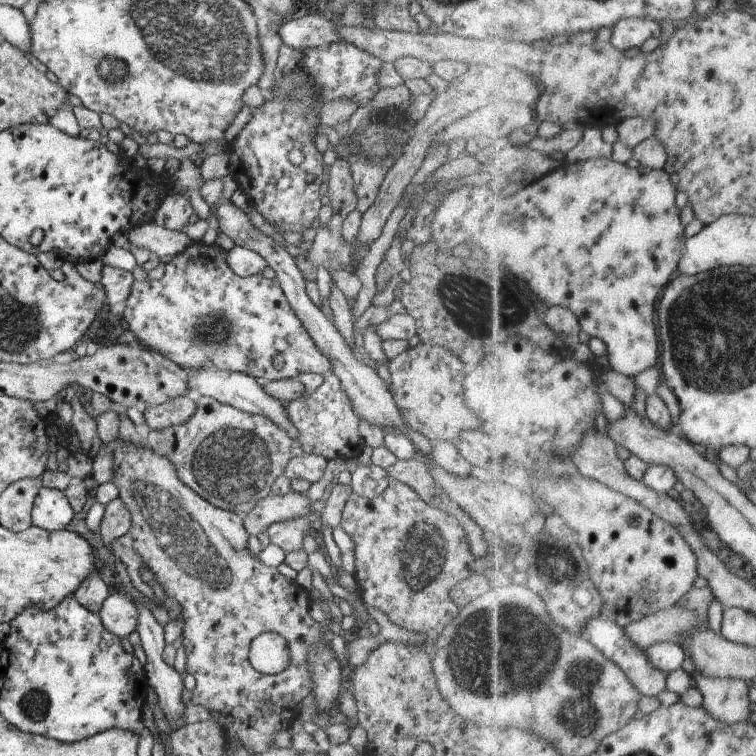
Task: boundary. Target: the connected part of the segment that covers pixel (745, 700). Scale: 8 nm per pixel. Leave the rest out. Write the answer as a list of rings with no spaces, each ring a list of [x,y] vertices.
[[[696,671],[696,689],[703,696],[703,705],[713,718],[735,724],[747,722],[751,716],[749,686],[737,678],[709,678]]]

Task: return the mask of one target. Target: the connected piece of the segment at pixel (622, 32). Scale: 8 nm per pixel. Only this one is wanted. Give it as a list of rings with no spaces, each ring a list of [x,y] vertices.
[[[623,18],[612,28],[610,43],[619,50],[641,46],[649,38],[659,38],[661,26],[651,18]]]

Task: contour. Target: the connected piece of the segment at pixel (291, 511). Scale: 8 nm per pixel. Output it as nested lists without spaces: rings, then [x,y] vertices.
[[[290,490],[284,495],[269,494],[242,516],[242,527],[249,535],[258,536],[273,523],[308,515],[310,508],[311,503],[305,493]]]

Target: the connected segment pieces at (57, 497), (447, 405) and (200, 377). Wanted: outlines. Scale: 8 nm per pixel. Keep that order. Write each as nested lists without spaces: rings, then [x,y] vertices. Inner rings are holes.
[[[39,488],[30,510],[31,525],[46,531],[64,529],[73,517],[73,510],[59,490]]]
[[[417,343],[387,362],[390,393],[399,413],[414,432],[428,440],[453,442],[461,431],[477,431],[471,409],[461,394],[467,366],[448,349],[430,343]]]
[[[177,370],[177,374],[187,382],[187,388],[194,396],[211,397],[217,402],[231,405],[245,414],[265,416],[295,440],[293,426],[291,426],[289,418],[285,416],[285,403],[267,396],[261,390],[260,381],[252,376],[238,372],[223,372],[222,370]]]

